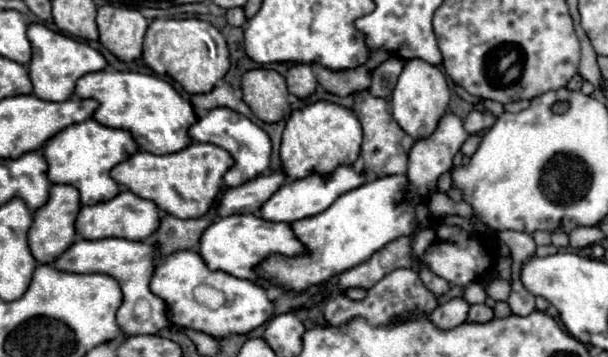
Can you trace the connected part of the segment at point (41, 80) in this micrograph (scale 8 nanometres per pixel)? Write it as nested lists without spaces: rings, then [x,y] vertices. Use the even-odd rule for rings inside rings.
[[[35,22],[29,24],[27,38],[33,48],[33,56],[29,62],[29,78],[33,82],[33,96],[39,96],[41,100],[67,100],[67,96],[73,96],[75,82],[83,74],[97,72],[107,66],[105,58],[88,42],[65,36],[61,32],[53,32],[43,24],[35,24]]]

